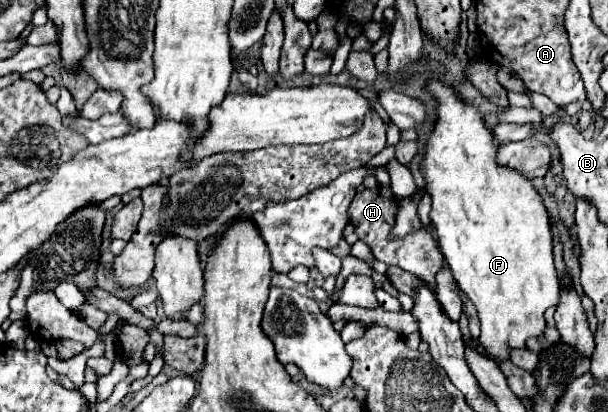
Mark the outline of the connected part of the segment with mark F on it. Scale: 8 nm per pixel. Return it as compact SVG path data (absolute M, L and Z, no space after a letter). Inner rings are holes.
M437 79L429 81L429 89L439 99L439 119L431 137L427 139L427 153L423 155L421 163L423 177L427 181L427 193L433 199L431 221L453 277L477 309L481 321L479 345L483 347L485 355L503 363L509 361L513 349L527 349L527 339L541 337L545 333L545 311L555 307L561 295L553 265L553 235L549 215L529 179L495 163L495 141L491 131L483 125L483 115L477 111L477 107L463 103L453 89L443 87Z

